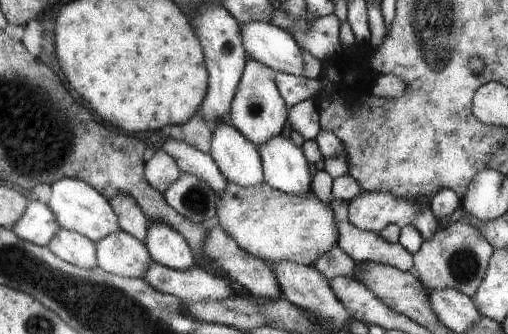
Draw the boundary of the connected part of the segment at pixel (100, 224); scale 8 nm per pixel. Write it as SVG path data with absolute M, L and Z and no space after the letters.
M62 178L57 183L51 184L51 188L52 194L50 194L48 205L56 214L61 228L82 233L94 242L100 242L106 236L122 231L113 205L93 185L86 184L86 181L78 180L78 178Z

